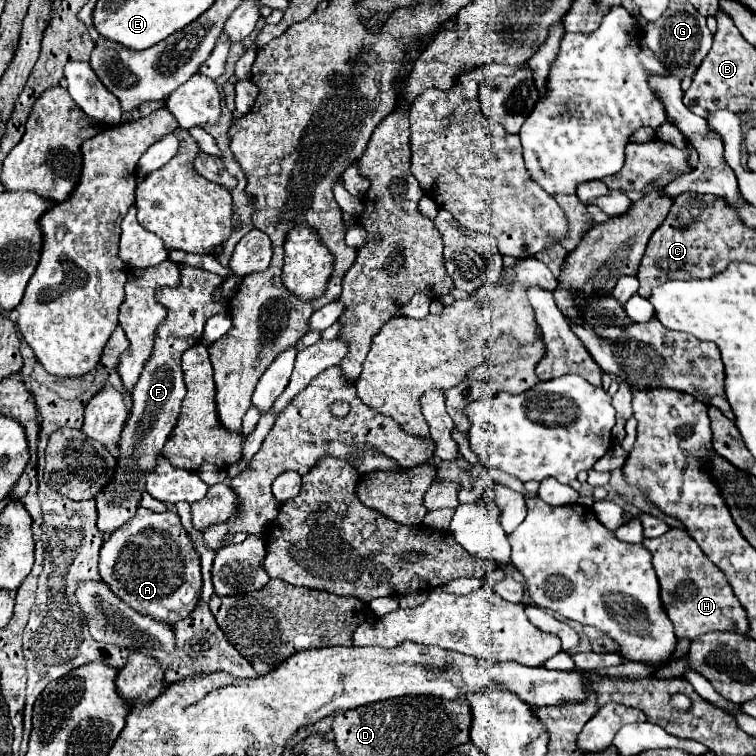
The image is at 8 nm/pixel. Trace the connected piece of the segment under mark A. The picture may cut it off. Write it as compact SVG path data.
M138 507L136 515L104 541L98 569L102 581L116 597L160 623L186 619L200 599L200 555L174 511L154 513Z

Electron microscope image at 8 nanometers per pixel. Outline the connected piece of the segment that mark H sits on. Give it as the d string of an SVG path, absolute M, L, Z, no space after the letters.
M670 529L662 537L644 539L646 549L654 557L654 569L660 581L660 599L668 619L674 623L676 637L690 637L708 631L732 631L746 635L748 617L722 571L706 559L698 543L684 529Z

